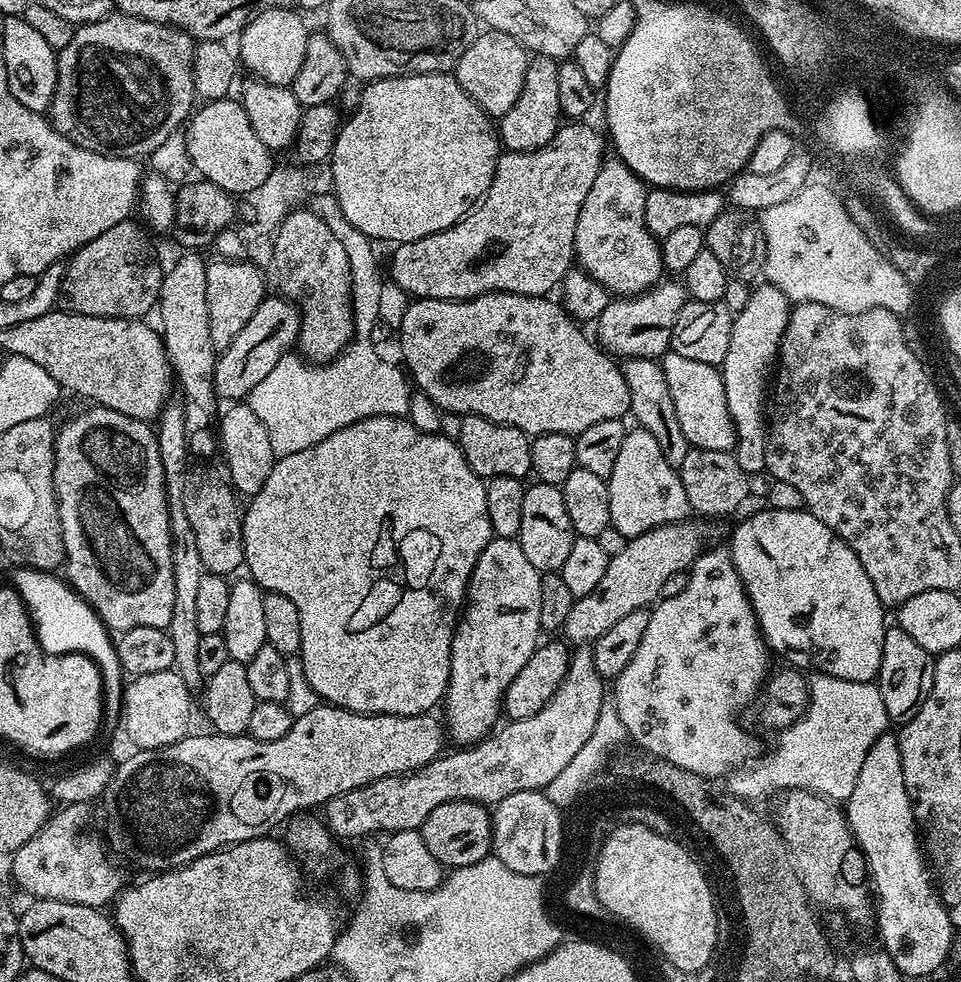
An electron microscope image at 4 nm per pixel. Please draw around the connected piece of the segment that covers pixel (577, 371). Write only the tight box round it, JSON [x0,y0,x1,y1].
[398,292,632,438]

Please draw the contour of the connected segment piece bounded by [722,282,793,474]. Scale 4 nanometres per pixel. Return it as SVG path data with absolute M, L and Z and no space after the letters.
M760 282L752 288L750 302L746 302L746 310L735 313L732 321L730 346L726 350L726 358L722 365L722 375L724 378L724 389L726 390L726 404L730 406L730 416L736 431L734 455L738 466L742 466L742 470L746 470L749 474L763 473L765 471L766 442L768 441L766 401L770 396L770 377L778 364L780 343L784 337L784 331L788 325L788 319L792 310L793 305L782 290L778 290L770 283Z

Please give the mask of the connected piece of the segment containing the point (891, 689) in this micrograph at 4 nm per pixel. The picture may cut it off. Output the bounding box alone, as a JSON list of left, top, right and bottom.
[878,627,935,726]

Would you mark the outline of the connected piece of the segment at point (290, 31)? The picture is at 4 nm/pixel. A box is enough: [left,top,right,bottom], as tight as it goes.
[238,7,310,86]

